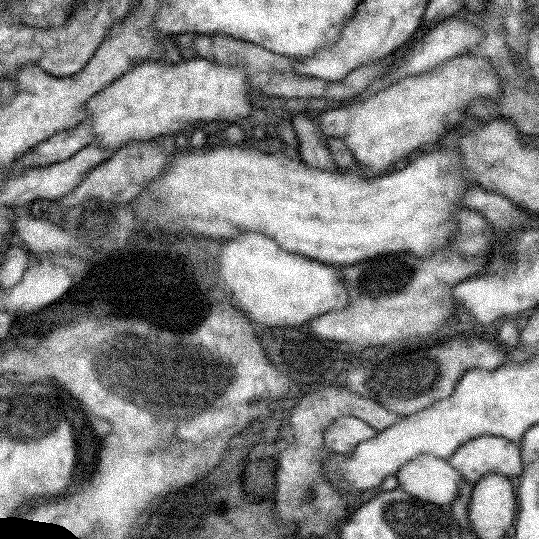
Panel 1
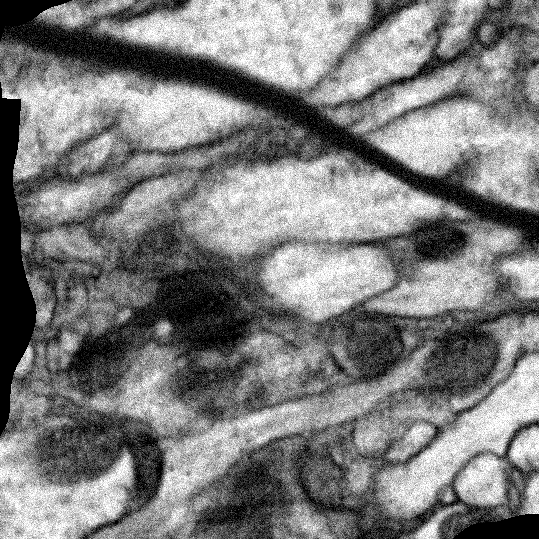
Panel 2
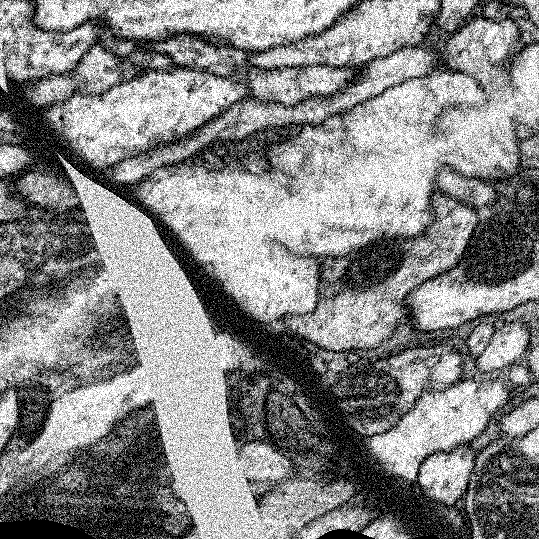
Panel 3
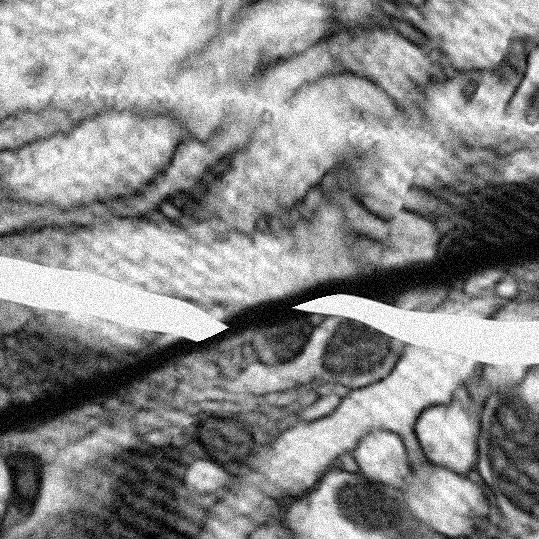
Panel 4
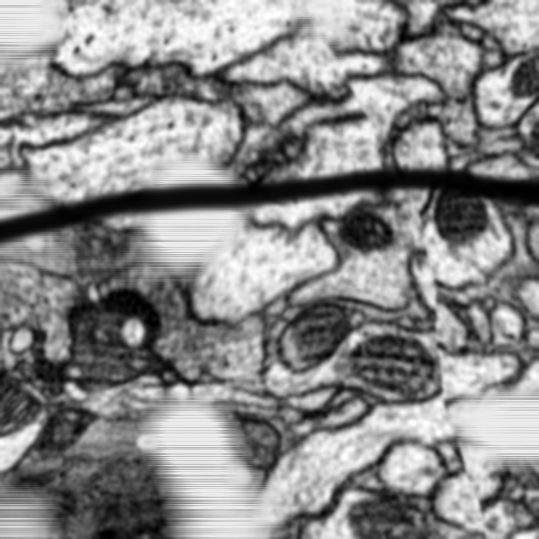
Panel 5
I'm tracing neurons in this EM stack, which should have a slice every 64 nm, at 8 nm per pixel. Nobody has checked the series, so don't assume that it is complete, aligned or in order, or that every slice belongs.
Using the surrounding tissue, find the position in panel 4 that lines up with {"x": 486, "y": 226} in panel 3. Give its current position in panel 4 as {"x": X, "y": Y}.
{"x": 452, "y": 239}

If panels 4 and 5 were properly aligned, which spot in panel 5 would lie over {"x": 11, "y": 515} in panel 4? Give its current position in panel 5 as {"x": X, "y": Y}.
{"x": 31, "y": 457}

